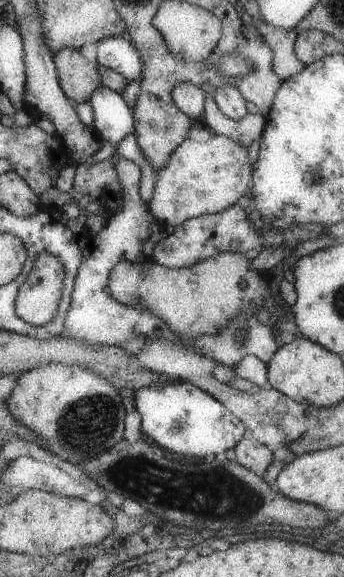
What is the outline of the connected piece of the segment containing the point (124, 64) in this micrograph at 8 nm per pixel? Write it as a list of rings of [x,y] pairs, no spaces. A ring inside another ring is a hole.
[[[114,35],[109,38],[101,38],[95,43],[95,59],[99,66],[113,70],[128,82],[141,79],[143,62],[130,41],[122,38],[121,35]]]

